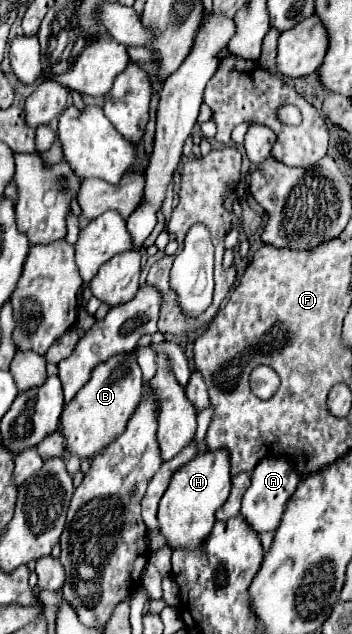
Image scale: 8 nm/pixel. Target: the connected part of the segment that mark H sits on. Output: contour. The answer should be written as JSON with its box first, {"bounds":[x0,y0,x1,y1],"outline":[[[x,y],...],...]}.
{"bounds":[158,448,232,548],"outline":[[[226,448],[206,450],[172,474],[170,484],[158,506],[158,522],[170,548],[196,548],[206,540],[214,526],[216,510],[230,496],[230,480],[232,476]]]}

